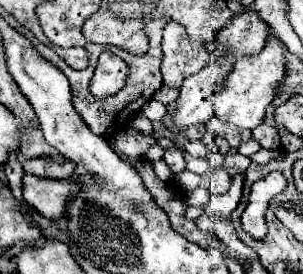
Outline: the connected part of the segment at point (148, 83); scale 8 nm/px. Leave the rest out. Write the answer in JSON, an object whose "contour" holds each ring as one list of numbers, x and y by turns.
{"contour":[[158,17,146,23,146,35,150,41,150,49,144,55,132,55,126,53,122,49,116,51,118,57,122,57,128,65,128,79,126,85,116,93,110,95,108,99,100,99,100,103,96,99,72,99,74,101,74,109,82,115,82,119,86,119,86,125,96,133,96,135,106,135,106,131,110,129,110,135,127,126,122,126,126,123,128,115,132,115,146,103,152,99,152,95,162,87,162,73,160,73,160,63,162,63,162,49,160,49,160,39,162,39,162,29,168,23,168,17]]}

